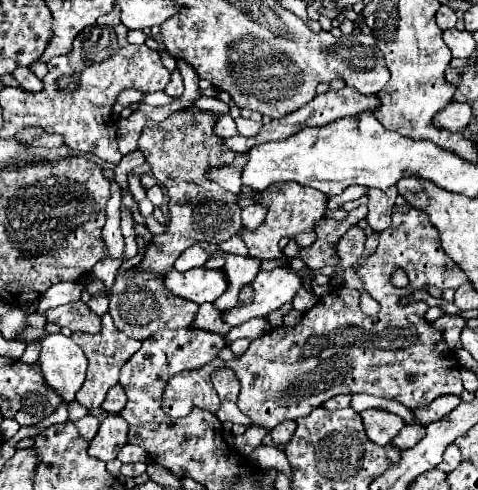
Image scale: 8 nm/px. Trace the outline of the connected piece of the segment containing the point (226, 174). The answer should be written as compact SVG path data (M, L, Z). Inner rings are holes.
M237 153L231 165L209 171L209 179L213 179L221 187L237 195L241 193L241 172L247 160L245 153Z

